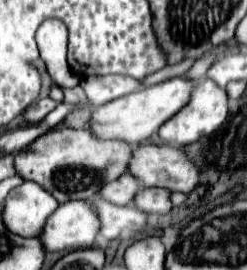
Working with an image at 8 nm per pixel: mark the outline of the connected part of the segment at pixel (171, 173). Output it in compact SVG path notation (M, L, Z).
M133 145L127 171L135 175L143 187L167 187L169 191L189 193L199 183L199 169L179 147L171 145Z

